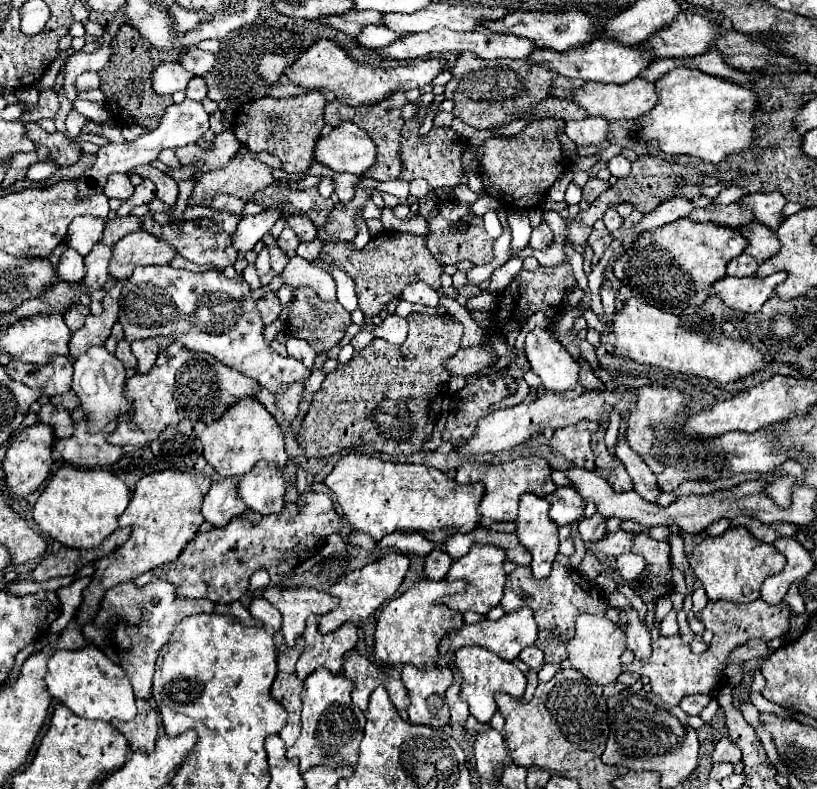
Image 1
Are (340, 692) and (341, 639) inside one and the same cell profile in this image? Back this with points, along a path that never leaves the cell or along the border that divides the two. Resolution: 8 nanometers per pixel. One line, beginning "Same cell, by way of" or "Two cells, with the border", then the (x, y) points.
Two cells, with the border (303, 681), (319, 667), (327, 668), (334, 674), (340, 673)

